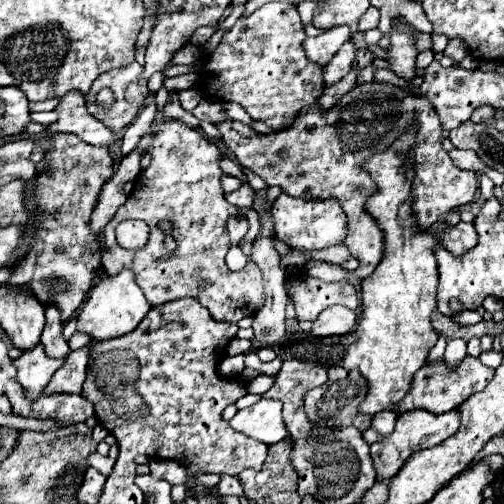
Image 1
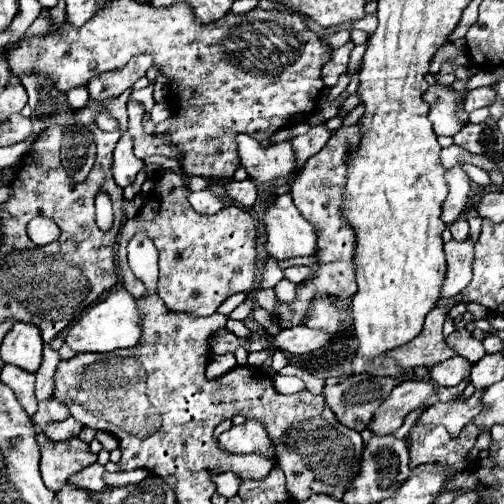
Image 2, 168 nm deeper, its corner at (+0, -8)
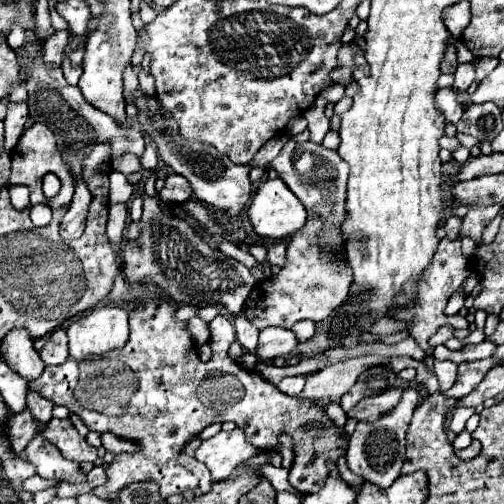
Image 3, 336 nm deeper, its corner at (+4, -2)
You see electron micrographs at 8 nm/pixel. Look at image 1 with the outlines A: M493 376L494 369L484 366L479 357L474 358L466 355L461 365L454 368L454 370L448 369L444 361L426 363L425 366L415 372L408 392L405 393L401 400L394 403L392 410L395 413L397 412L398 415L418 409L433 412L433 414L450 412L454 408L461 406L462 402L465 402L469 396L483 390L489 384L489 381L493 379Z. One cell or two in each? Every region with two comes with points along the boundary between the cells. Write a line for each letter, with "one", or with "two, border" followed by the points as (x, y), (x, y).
A: one

